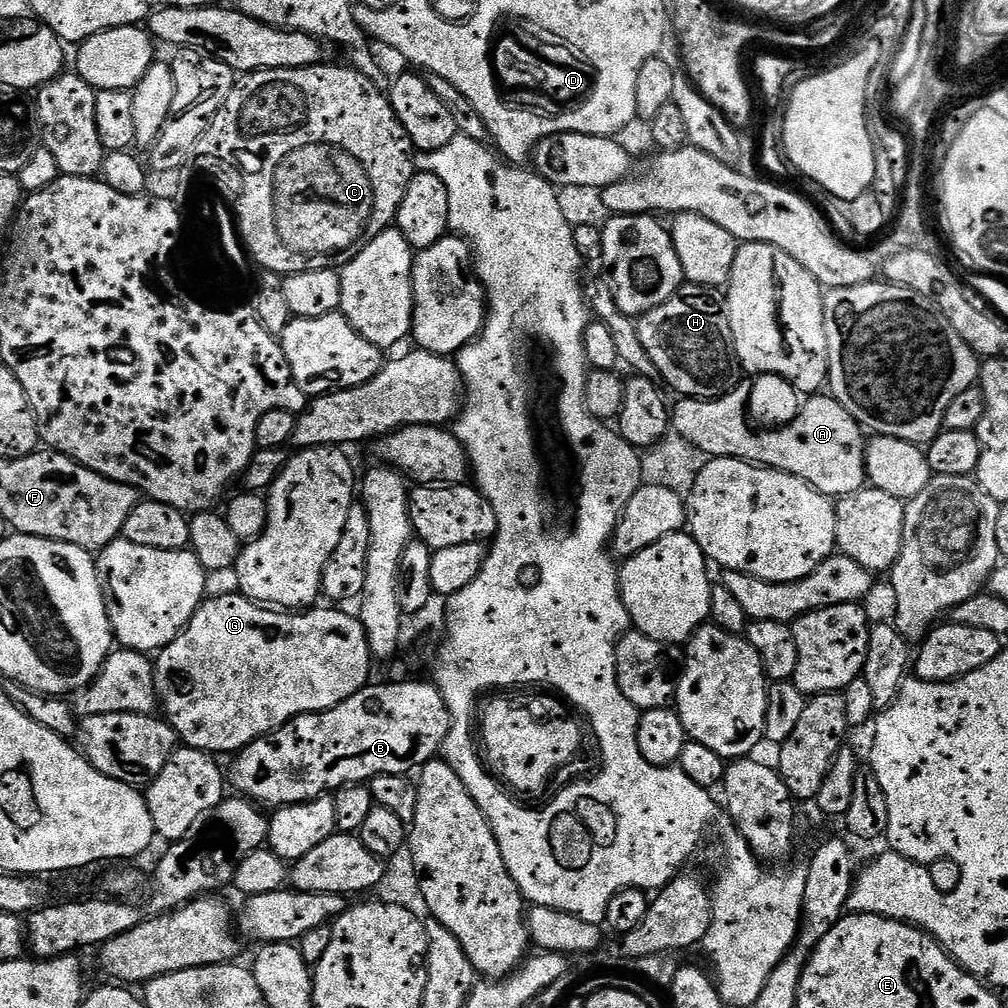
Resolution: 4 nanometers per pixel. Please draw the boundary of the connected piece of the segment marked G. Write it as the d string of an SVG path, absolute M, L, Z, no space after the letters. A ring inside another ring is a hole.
M239 594L233 596L216 596L205 599L200 608L190 618L187 626L179 632L165 648L161 648L154 660L154 683L158 697L159 707L162 709L163 719L168 721L177 737L187 747L197 748L203 752L233 752L237 753L247 744L254 743L258 738L275 732L276 729L287 724L296 716L304 716L307 712L325 712L328 708L333 708L342 703L346 698L350 698L358 689L365 687L369 683L368 675L372 672L374 657L372 651L368 649L366 642L366 630L360 624L355 615L347 616L344 612L339 612L339 607L324 606L320 608L313 606L307 610L273 610L268 606L261 606L255 600L247 600Z

